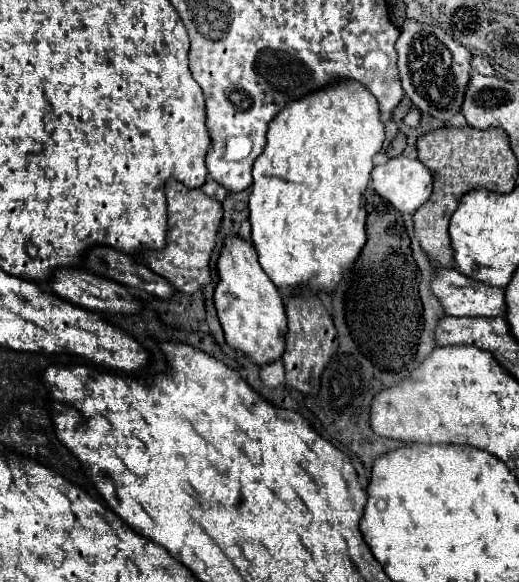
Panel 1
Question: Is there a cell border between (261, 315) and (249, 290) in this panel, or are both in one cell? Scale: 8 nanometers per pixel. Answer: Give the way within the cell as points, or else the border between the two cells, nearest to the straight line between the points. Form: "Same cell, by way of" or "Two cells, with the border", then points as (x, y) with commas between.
Same cell, by way of (260, 315)

